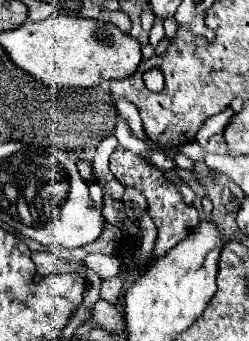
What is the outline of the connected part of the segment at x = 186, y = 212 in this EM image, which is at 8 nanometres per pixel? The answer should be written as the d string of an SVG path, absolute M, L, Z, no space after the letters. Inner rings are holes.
M118 146L114 150L114 154L110 156L110 170L114 174L114 178L124 184L124 186L132 186L136 190L140 190L146 198L148 198L148 214L154 220L156 228L158 228L158 238L156 238L156 246L152 250L152 260L156 256L164 256L164 252L172 250L180 240L186 238L188 230L192 230L198 224L198 210L190 204L186 204L180 196L180 192L166 182L164 172L152 168L142 156L136 156L132 152L128 152L126 148Z

